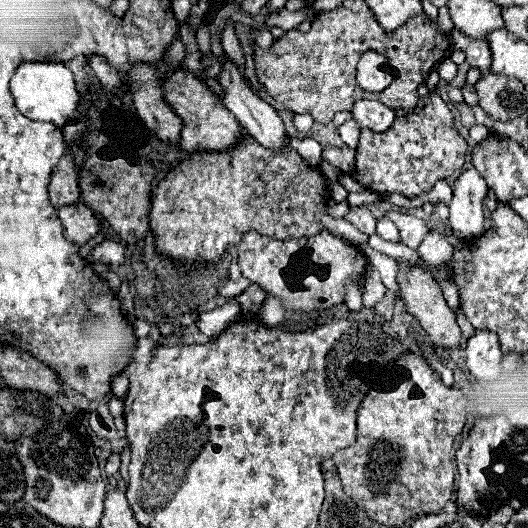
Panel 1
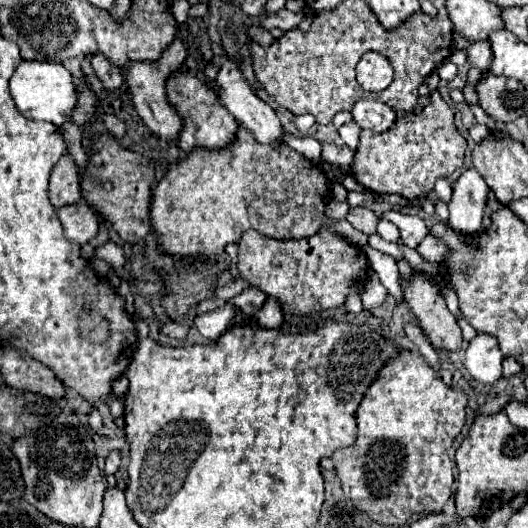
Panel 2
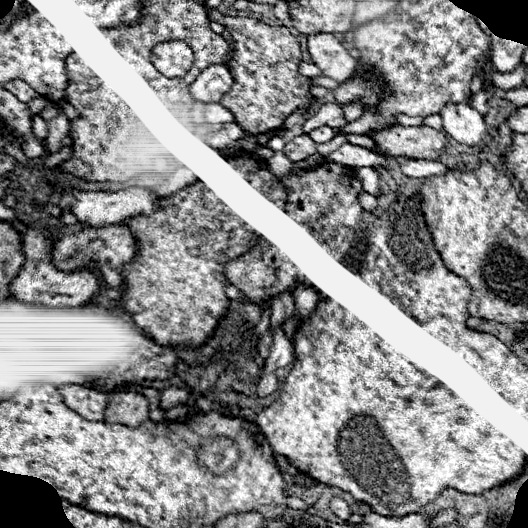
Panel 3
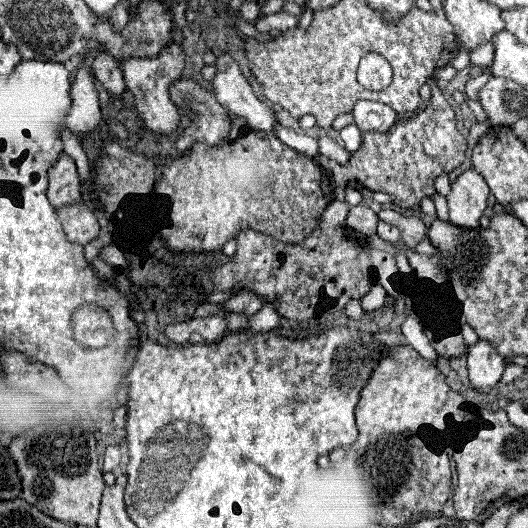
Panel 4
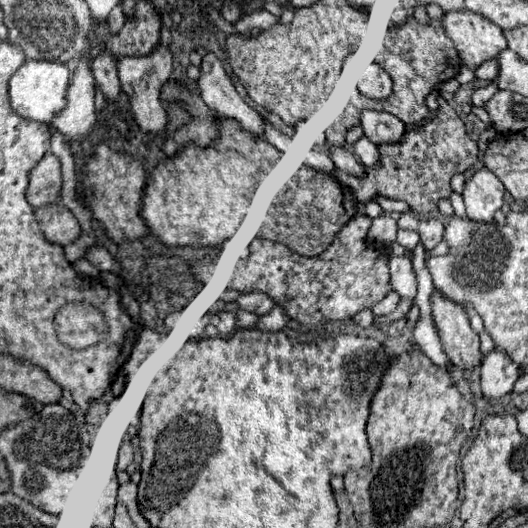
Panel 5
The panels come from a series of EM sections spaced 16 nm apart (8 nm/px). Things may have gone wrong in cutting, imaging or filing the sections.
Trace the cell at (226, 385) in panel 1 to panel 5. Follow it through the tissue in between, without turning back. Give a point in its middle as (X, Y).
(235, 439)

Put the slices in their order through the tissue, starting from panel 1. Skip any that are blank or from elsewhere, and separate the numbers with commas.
1, 2, 3, 4, 5

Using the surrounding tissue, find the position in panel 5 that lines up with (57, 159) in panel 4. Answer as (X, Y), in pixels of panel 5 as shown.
(42, 159)

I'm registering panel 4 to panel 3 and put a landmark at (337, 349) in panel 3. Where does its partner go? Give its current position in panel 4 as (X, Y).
(251, 373)

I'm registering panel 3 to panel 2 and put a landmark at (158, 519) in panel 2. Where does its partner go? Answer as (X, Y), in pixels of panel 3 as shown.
(416, 493)

